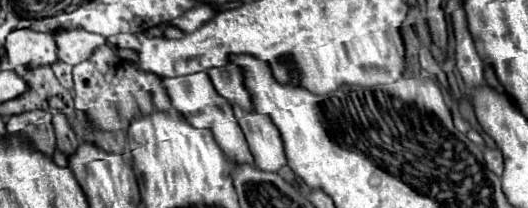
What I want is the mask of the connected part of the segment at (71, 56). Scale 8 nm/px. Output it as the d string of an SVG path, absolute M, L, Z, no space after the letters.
M83 29L59 31L53 37L55 37L57 47L59 47L59 59L63 63L69 63L69 65L77 65L77 63L89 59L89 55L93 55L93 51L97 47L107 45L107 37L87 33Z

